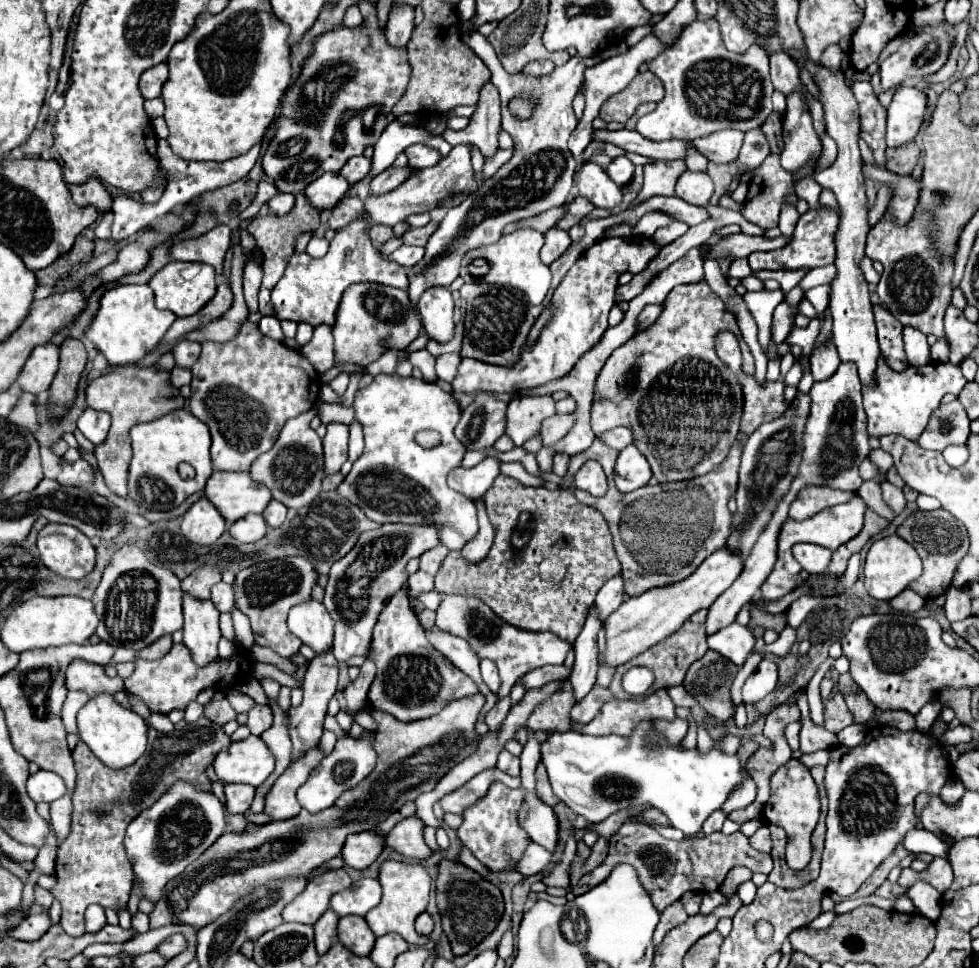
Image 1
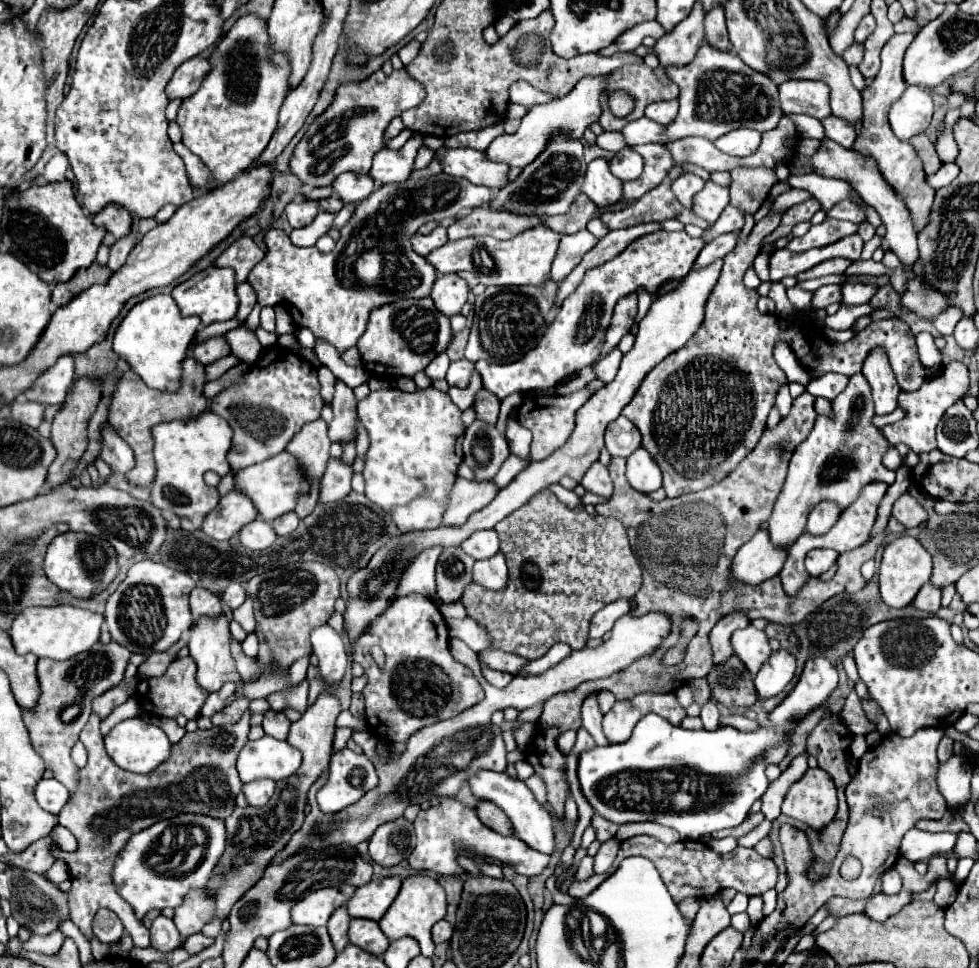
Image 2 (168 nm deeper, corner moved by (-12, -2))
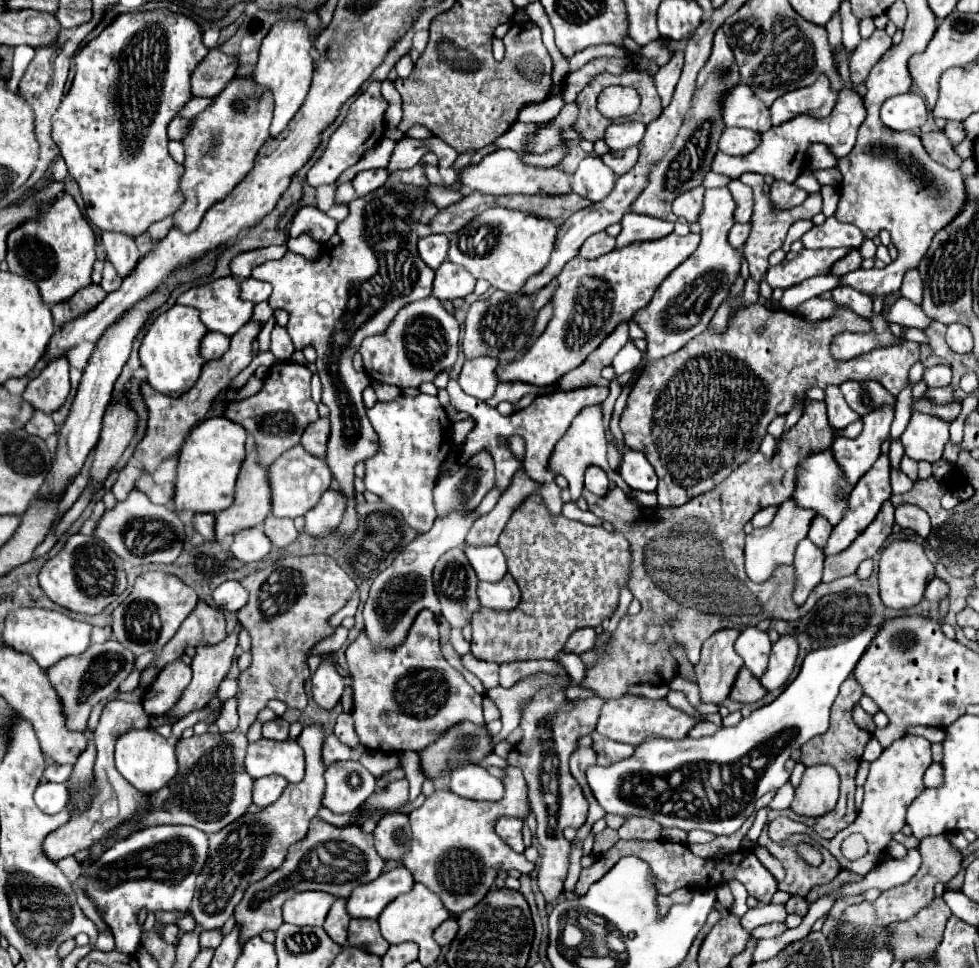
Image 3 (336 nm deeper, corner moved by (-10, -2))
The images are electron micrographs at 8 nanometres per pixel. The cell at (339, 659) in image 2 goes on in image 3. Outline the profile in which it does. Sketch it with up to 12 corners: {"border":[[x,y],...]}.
{"border":[[322,658],[312,674],[312,696],[334,708],[344,692],[336,662]]}

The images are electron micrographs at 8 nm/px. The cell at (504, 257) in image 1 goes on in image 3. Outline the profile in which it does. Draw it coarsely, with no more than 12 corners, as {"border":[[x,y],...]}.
{"border":[[486,210],[448,260],[504,292],[550,262],[558,228]]}

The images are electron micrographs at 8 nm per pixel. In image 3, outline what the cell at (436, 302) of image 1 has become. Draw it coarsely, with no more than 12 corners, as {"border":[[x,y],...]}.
{"border":[[452,262],[436,270],[432,296],[466,298],[476,280]]}

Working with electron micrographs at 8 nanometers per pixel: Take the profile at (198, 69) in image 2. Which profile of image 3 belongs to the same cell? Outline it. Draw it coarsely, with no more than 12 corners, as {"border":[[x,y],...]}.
{"border":[[218,48],[194,68],[192,94],[216,96],[236,74],[236,58]]}

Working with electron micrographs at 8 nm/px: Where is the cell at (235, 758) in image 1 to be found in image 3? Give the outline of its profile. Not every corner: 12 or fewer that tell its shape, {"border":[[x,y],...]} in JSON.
{"border":[[260,738],[248,744],[252,778],[304,776],[304,752],[294,740]]}

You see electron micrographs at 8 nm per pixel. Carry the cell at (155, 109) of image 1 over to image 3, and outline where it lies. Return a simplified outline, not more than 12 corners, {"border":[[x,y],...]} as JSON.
{"border":[[190,98],[178,112],[192,118],[210,104],[208,98]]}

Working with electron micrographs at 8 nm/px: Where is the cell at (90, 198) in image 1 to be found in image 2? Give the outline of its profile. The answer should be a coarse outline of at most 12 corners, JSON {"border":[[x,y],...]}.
{"border":[[106,206],[94,216],[120,240],[130,234],[132,216],[120,206]]}

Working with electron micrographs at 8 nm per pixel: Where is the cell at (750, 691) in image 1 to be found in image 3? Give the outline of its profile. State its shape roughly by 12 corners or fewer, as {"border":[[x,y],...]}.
{"border":[[796,638],[772,646],[760,684],[768,692],[784,686],[798,656]]}

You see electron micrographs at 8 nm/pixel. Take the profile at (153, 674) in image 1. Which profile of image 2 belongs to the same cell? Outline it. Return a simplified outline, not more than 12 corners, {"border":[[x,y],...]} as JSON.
{"border":[[190,656],[164,676],[140,680],[134,698],[148,714],[198,718],[208,692]]}

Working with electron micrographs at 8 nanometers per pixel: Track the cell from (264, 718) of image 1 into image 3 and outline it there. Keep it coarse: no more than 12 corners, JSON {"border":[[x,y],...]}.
{"border":[[284,718],[264,722],[262,736],[286,740],[290,724]]}

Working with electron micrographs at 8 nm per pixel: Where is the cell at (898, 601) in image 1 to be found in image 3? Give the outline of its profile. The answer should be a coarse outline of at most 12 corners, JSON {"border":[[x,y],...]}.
{"border":[[932,578],[926,586],[924,598],[940,602],[948,594],[948,584]]}

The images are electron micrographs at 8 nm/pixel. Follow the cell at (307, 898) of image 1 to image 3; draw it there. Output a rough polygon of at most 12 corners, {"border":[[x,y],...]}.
{"border":[[300,892],[284,904],[284,922],[322,926],[336,896]]}

